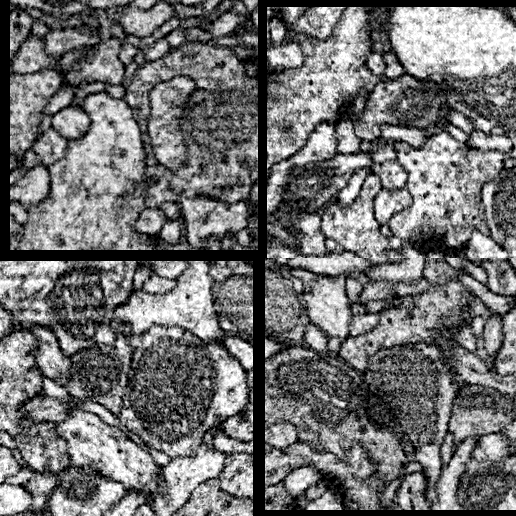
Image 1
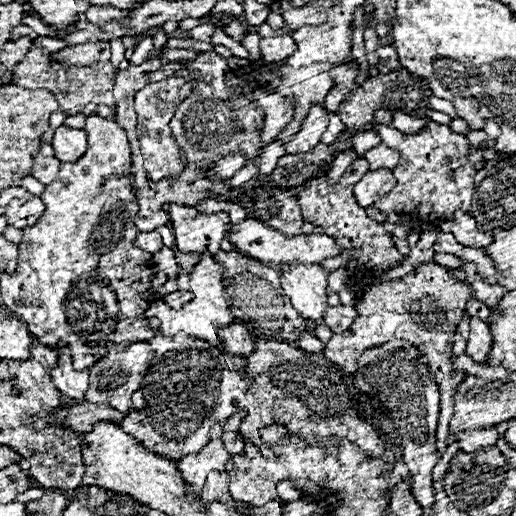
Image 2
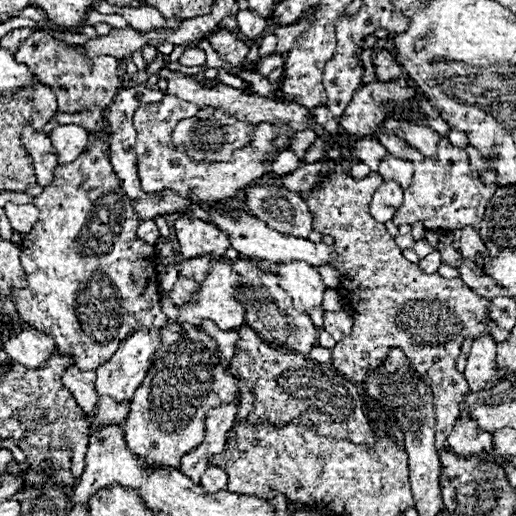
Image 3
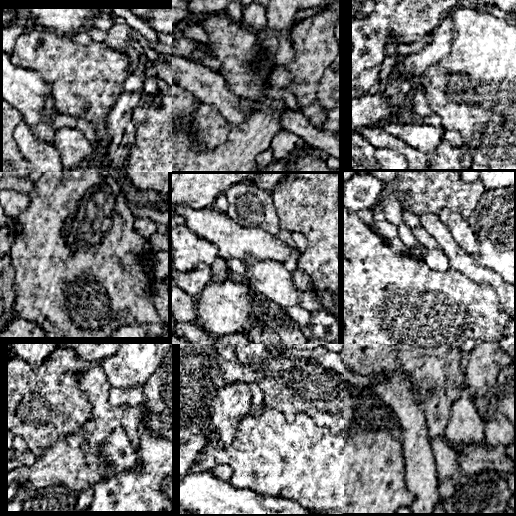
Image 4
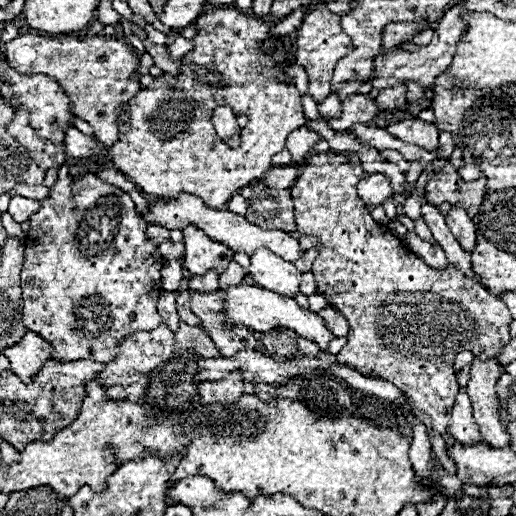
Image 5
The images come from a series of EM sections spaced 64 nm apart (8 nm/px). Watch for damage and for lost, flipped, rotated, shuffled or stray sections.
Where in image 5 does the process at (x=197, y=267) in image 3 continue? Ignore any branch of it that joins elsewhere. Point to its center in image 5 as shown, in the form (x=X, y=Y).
(x=208, y=284)

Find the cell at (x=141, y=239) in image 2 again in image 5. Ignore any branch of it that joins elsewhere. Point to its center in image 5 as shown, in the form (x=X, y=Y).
(x=159, y=234)

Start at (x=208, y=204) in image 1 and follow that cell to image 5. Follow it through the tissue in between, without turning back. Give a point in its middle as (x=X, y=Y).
(x=202, y=255)

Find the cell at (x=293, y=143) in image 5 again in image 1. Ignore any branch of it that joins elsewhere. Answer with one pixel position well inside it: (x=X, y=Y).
(x=239, y=108)

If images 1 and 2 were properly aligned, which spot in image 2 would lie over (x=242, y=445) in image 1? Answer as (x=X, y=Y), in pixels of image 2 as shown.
(x=251, y=447)

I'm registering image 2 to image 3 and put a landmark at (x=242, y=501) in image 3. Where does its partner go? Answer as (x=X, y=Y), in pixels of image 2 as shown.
(x=241, y=505)

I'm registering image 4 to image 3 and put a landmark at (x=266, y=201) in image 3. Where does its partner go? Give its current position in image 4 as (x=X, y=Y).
(x=242, y=203)

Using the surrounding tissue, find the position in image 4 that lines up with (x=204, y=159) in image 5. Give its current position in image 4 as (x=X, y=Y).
(x=191, y=159)

